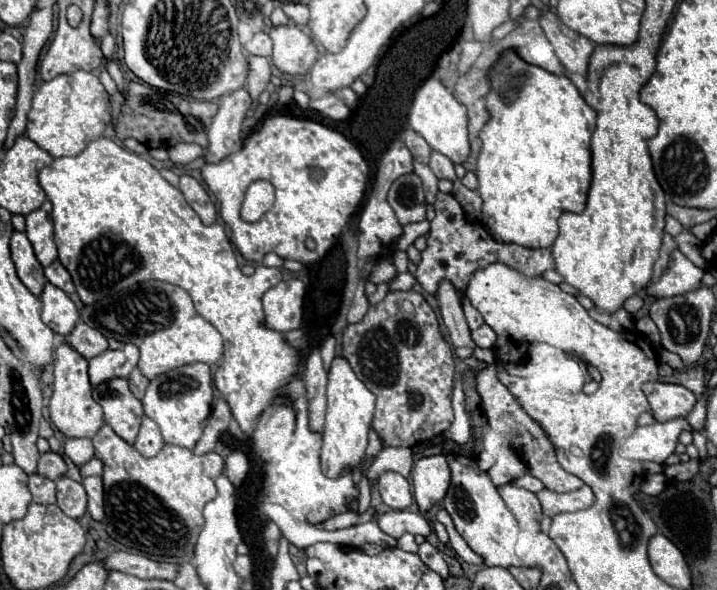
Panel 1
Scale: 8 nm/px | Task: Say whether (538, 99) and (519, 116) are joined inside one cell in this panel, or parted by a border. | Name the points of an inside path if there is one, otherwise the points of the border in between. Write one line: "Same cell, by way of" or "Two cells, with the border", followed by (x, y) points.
Same cell, by way of (516, 111)

